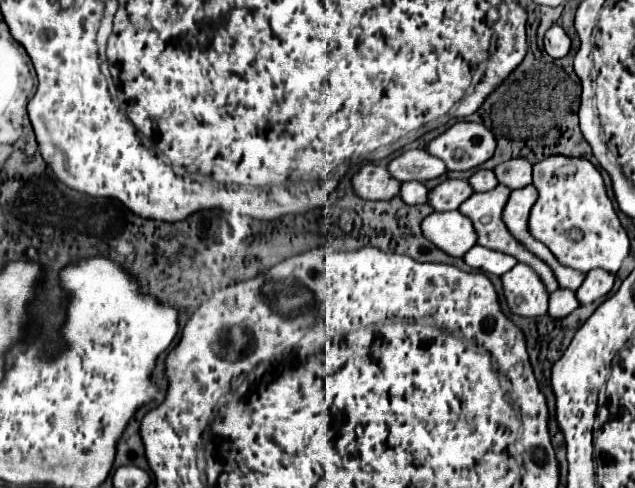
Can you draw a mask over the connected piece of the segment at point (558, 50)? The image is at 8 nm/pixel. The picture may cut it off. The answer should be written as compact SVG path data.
M554 24L544 36L544 48L552 58L564 58L570 52L570 38L562 26Z

